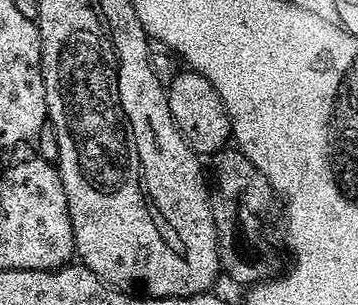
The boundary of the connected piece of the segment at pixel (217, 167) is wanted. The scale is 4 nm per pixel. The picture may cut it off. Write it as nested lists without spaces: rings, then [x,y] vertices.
[[[227,147],[219,153],[213,154],[211,165],[208,165],[208,188],[210,190],[210,210],[212,211],[212,223],[216,227],[218,236],[218,264],[221,272],[226,273],[238,285],[253,287],[262,282],[262,275],[258,275],[254,265],[248,265],[240,259],[240,255],[234,251],[232,237],[220,235],[221,233],[234,233],[234,227],[238,223],[238,217],[242,213],[242,205],[246,201],[240,201],[244,197],[246,189],[252,189],[254,183],[260,183],[260,170],[258,170],[249,159],[246,158],[237,148]]]

